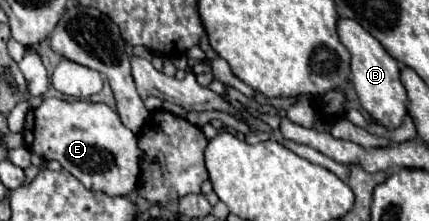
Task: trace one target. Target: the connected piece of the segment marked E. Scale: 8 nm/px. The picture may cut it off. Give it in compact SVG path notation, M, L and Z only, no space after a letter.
M45 99L37 109L31 109L25 119L25 145L29 151L37 153L43 159L57 159L63 169L67 169L71 175L81 179L85 187L91 191L105 191L107 195L129 195L139 181L141 173L141 157L145 153L137 145L137 135L127 129L117 111L107 107L105 103L91 103L91 101L65 101L65 99Z

